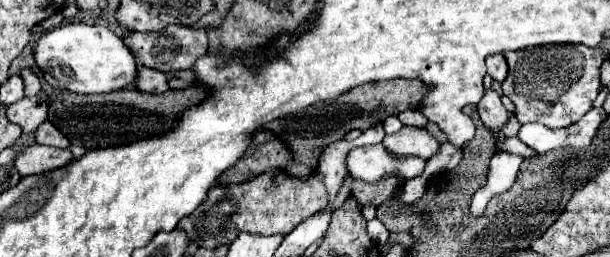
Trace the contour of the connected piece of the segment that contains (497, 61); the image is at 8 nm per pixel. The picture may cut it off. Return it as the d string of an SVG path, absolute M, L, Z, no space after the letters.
M502 54L488 56L488 60L486 60L486 68L488 68L488 74L490 74L494 80L504 82L506 72L508 72L508 64L506 64L506 58L504 58Z

